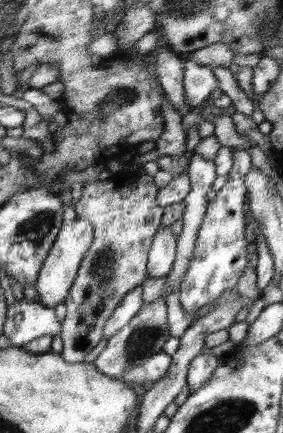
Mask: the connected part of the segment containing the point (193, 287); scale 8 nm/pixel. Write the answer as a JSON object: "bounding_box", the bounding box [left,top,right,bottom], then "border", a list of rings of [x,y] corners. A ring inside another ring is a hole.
{"bounding_box":[179,148,251,313],"border":[[[233,148],[235,154],[234,168],[228,173],[227,183],[217,192],[216,197],[207,202],[207,209],[204,213],[202,224],[198,234],[196,234],[196,248],[192,252],[192,258],[188,262],[188,270],[179,286],[179,302],[182,309],[186,313],[196,313],[198,309],[206,306],[206,304],[214,303],[220,297],[226,295],[232,289],[236,290],[239,279],[243,277],[246,271],[246,187],[247,175],[251,172],[250,156],[247,151],[242,149]]]}

